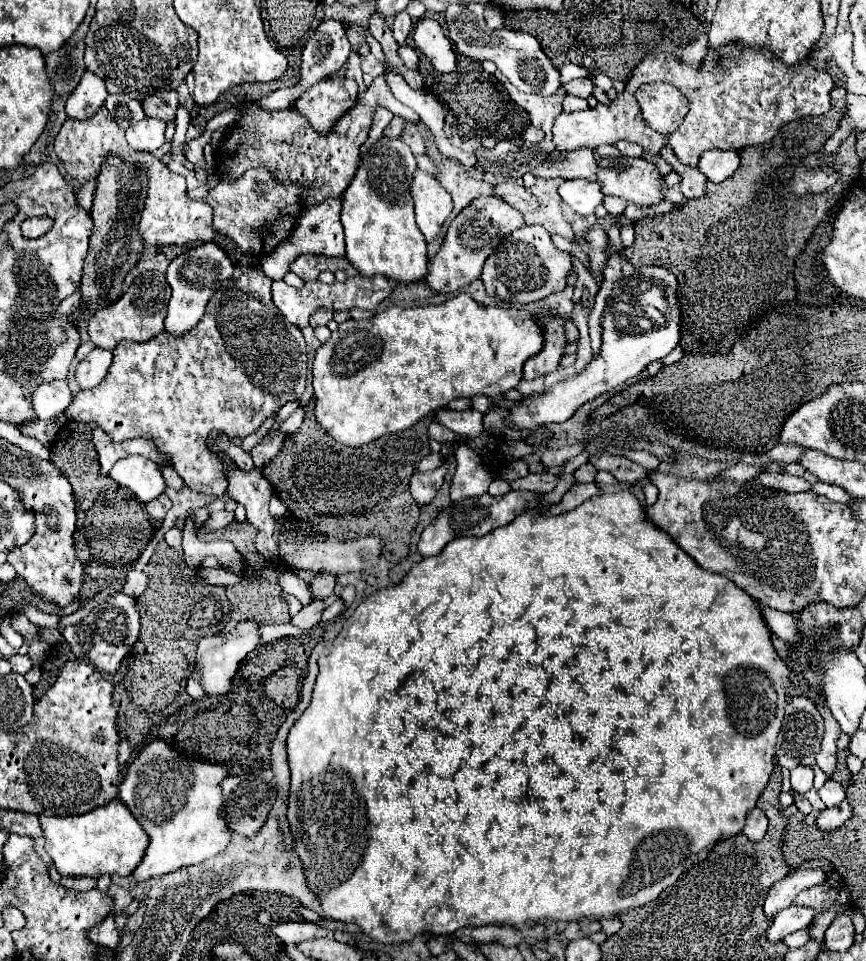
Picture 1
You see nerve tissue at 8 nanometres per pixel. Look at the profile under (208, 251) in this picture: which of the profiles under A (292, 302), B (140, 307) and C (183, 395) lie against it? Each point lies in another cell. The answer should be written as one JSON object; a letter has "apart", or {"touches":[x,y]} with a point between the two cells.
{"A":"apart","B":{"touches":[168,300]},"C":{"touches":[203,312]}}

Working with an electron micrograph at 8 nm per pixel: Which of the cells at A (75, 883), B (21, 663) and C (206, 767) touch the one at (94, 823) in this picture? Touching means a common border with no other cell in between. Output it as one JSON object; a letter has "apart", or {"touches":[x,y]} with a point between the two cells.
{"A":{"touches":[70,874]},"B":"apart","C":{"touches":[143,830]}}

